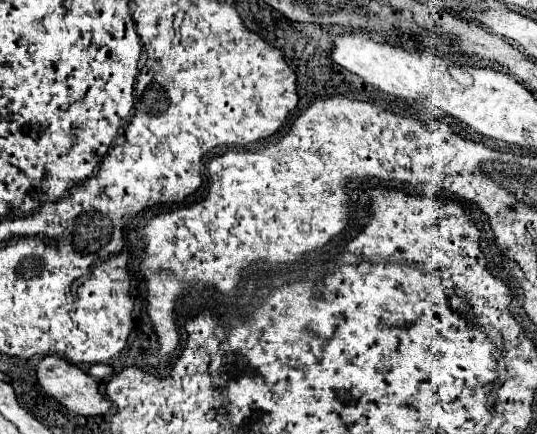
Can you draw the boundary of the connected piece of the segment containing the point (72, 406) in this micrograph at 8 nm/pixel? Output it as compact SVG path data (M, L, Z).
M55 354L45 356L37 364L37 380L39 380L41 388L51 398L55 398L57 402L61 402L67 410L71 410L75 414L81 414L81 416L103 416L111 408L111 402L101 396L99 384L89 374L85 374L79 366L69 364L65 358L59 358Z

